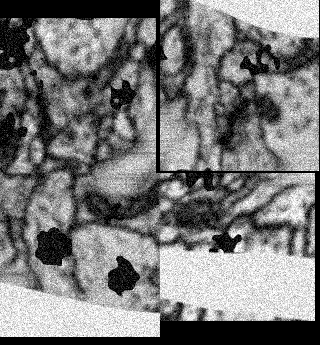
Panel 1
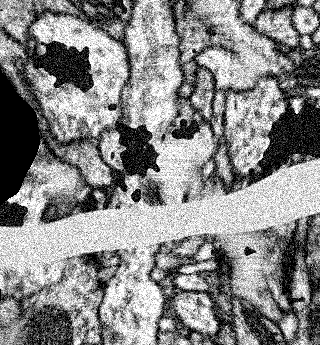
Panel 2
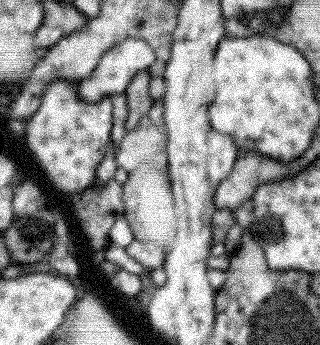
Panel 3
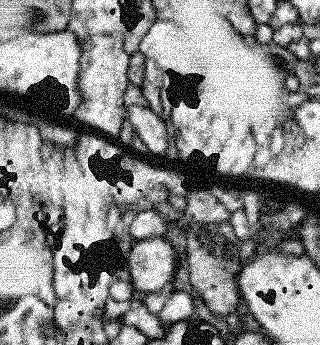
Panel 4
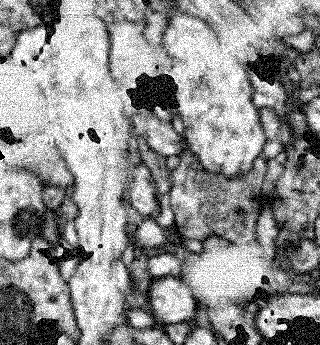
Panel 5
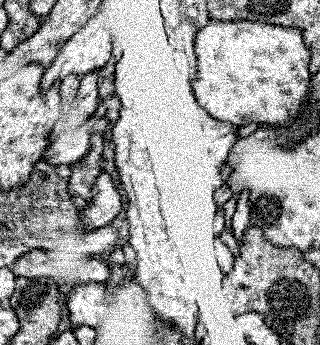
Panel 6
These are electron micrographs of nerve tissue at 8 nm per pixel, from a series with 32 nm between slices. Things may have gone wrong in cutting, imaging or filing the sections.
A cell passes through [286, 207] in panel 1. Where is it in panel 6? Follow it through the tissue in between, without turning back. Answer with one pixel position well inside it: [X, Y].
[91, 48]

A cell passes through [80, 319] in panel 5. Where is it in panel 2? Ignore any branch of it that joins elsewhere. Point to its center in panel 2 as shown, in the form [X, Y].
[131, 306]

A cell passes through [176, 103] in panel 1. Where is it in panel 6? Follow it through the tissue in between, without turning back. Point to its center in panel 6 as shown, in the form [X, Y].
[104, 240]

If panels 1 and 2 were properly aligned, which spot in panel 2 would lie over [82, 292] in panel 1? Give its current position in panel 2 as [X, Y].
[107, 126]

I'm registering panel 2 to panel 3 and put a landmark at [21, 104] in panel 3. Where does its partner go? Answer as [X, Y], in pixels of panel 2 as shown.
[296, 85]

